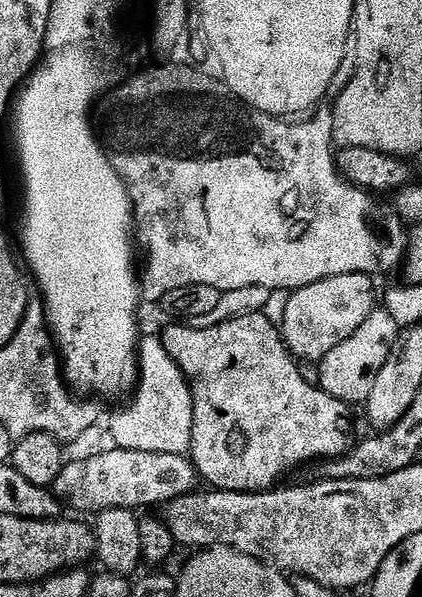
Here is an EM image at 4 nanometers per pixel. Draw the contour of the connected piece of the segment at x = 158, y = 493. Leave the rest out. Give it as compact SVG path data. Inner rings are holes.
M116 446L110 449L86 460L73 460L70 464L68 461L51 484L57 499L81 512L98 514L108 508L149 510L152 504L164 506L170 500L198 491L197 469L192 459L184 455L176 456L170 450L140 452Z

